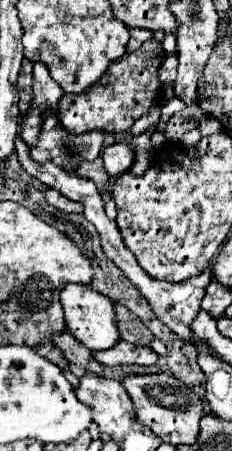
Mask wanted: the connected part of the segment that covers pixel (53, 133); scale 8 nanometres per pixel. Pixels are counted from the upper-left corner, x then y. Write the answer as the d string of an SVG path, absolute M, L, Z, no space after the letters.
M49 111L45 115L41 139L33 145L33 159L37 159L37 163L49 159L59 167L65 167L65 171L75 171L77 163L99 157L103 135L103 131L89 131L79 137L65 135L65 129L57 123L57 117Z

